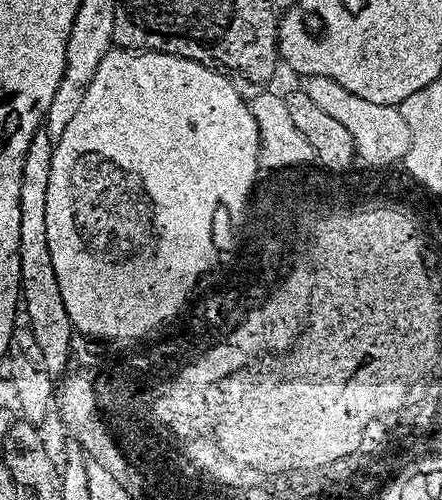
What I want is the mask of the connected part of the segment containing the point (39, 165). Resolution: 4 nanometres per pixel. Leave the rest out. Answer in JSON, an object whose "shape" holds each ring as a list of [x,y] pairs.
{"shape":[[[38,131],[30,138],[26,158],[22,162],[22,182],[18,186],[18,242],[20,243],[20,282],[18,296],[22,301],[22,312],[28,315],[26,326],[34,334],[34,342],[44,359],[49,377],[56,378],[65,371],[74,337],[72,319],[66,314],[66,302],[62,302],[62,290],[58,286],[58,274],[54,274],[54,262],[50,258],[50,242],[46,238],[46,186],[50,182],[50,162],[54,142],[45,132]]]}

